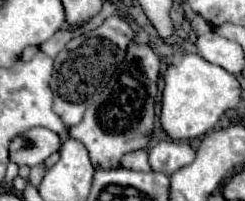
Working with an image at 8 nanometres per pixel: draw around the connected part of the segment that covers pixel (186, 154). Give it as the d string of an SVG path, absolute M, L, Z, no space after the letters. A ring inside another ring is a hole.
M163 139L149 151L149 165L157 173L173 175L177 169L193 161L193 147L185 141Z

